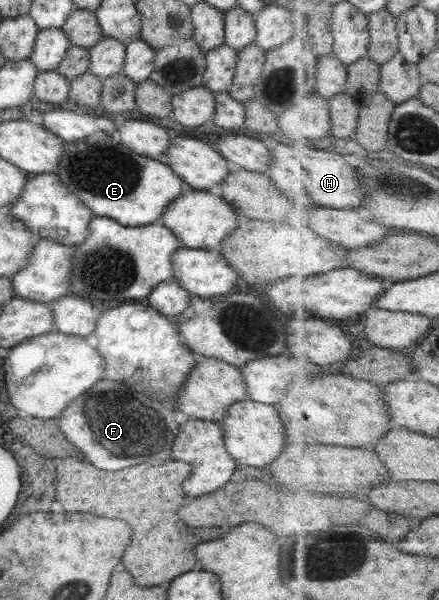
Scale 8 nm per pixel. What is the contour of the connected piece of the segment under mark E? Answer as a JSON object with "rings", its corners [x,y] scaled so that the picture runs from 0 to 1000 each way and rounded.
{"rings":[[[223,220],[175,233],[173,240],[150,240],[128,290],[137,293],[137,303],[150,310],[150,317],[178,330],[216,360],[248,363],[285,378],[319,378],[355,372],[378,352],[378,342],[401,333],[426,312],[367,267],[319,260],[287,247],[278,237],[273,240],[264,237],[271,237],[264,230],[246,230],[241,223]]]}

